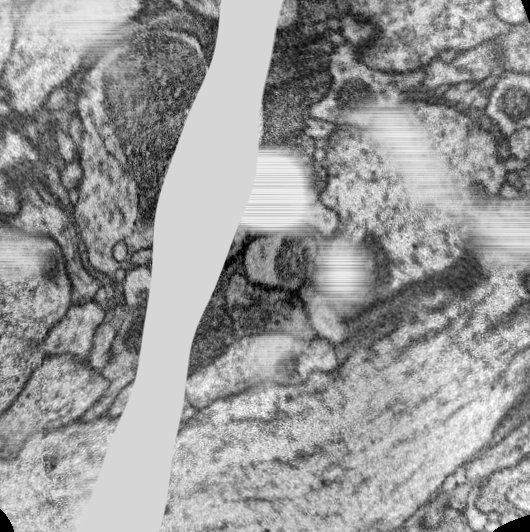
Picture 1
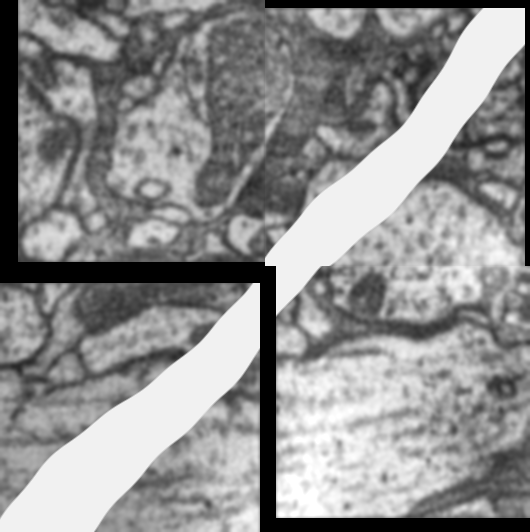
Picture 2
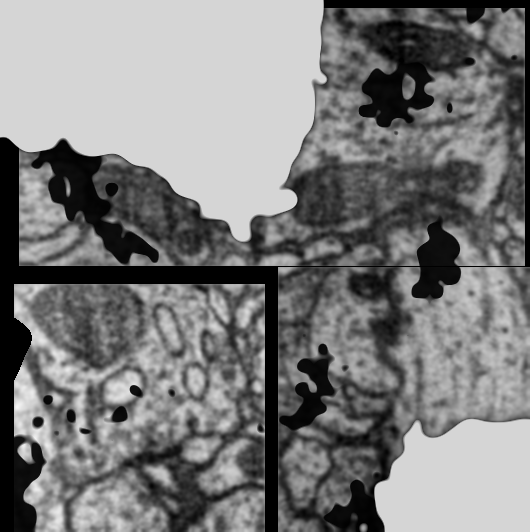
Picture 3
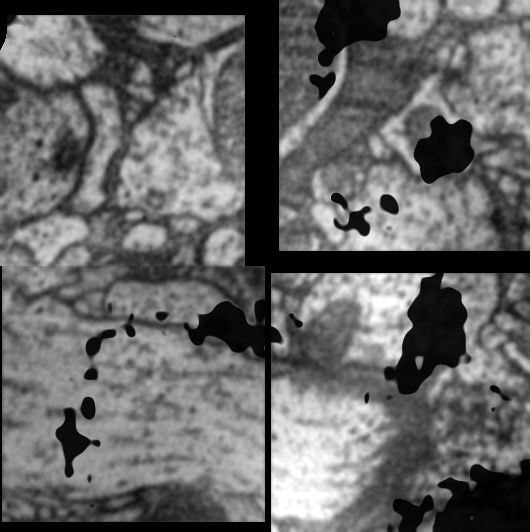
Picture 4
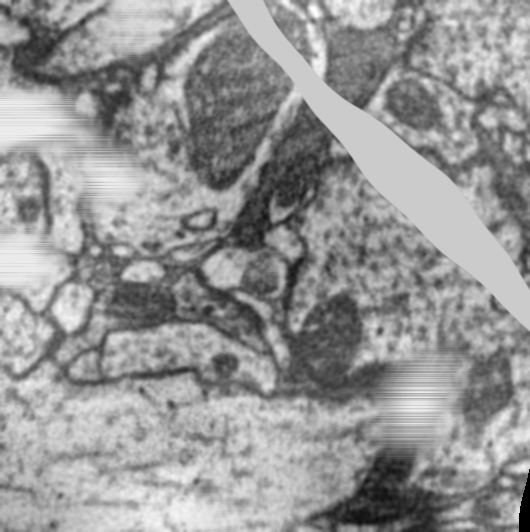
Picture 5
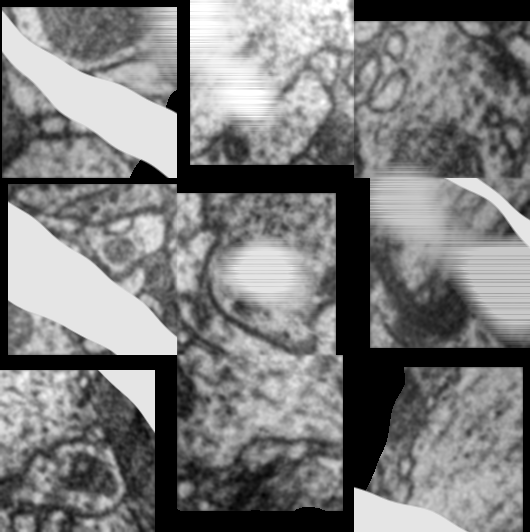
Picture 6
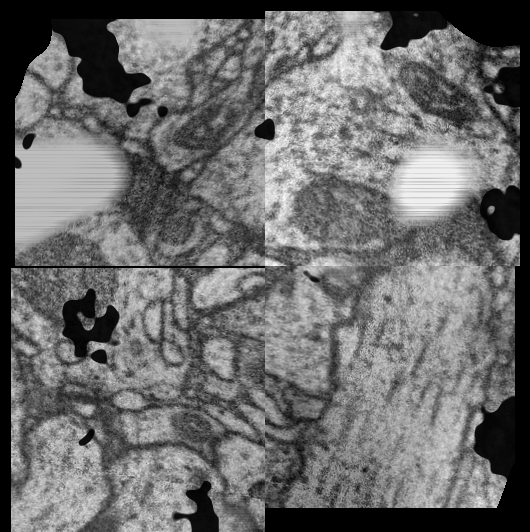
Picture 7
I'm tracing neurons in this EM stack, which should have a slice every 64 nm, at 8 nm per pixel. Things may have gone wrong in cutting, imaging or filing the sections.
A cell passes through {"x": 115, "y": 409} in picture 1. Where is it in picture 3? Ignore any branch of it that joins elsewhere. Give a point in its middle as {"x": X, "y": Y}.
{"x": 364, "y": 404}

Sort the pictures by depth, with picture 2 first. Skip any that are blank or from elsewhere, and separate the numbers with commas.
2, 1, 4, 5, 6, 7, 3

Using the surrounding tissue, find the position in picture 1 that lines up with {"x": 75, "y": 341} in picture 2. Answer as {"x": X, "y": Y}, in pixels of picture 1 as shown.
{"x": 129, "y": 377}

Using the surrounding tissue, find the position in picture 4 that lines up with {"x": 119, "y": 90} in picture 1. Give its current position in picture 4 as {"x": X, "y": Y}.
{"x": 233, "y": 77}

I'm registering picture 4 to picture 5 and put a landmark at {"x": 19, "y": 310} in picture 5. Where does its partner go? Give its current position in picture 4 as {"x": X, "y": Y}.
{"x": 20, "y": 265}

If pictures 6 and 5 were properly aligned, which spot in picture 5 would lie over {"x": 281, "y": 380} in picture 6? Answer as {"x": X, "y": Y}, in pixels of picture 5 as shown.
{"x": 438, "y": 310}

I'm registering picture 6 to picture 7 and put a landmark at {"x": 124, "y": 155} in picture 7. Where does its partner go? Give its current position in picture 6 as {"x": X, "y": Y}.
{"x": 138, "y": 492}

